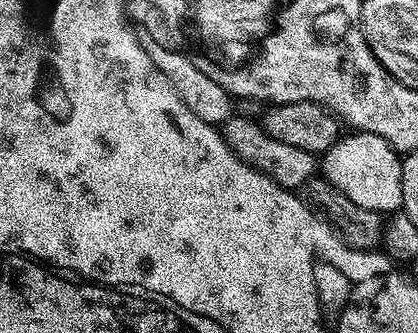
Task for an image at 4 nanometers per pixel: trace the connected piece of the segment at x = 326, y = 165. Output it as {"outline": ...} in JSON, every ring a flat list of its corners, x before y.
{"outline":[[369,131,345,134,322,155,322,175,334,189,346,193,354,205,381,213,399,212,402,208,401,156,382,137]]}

